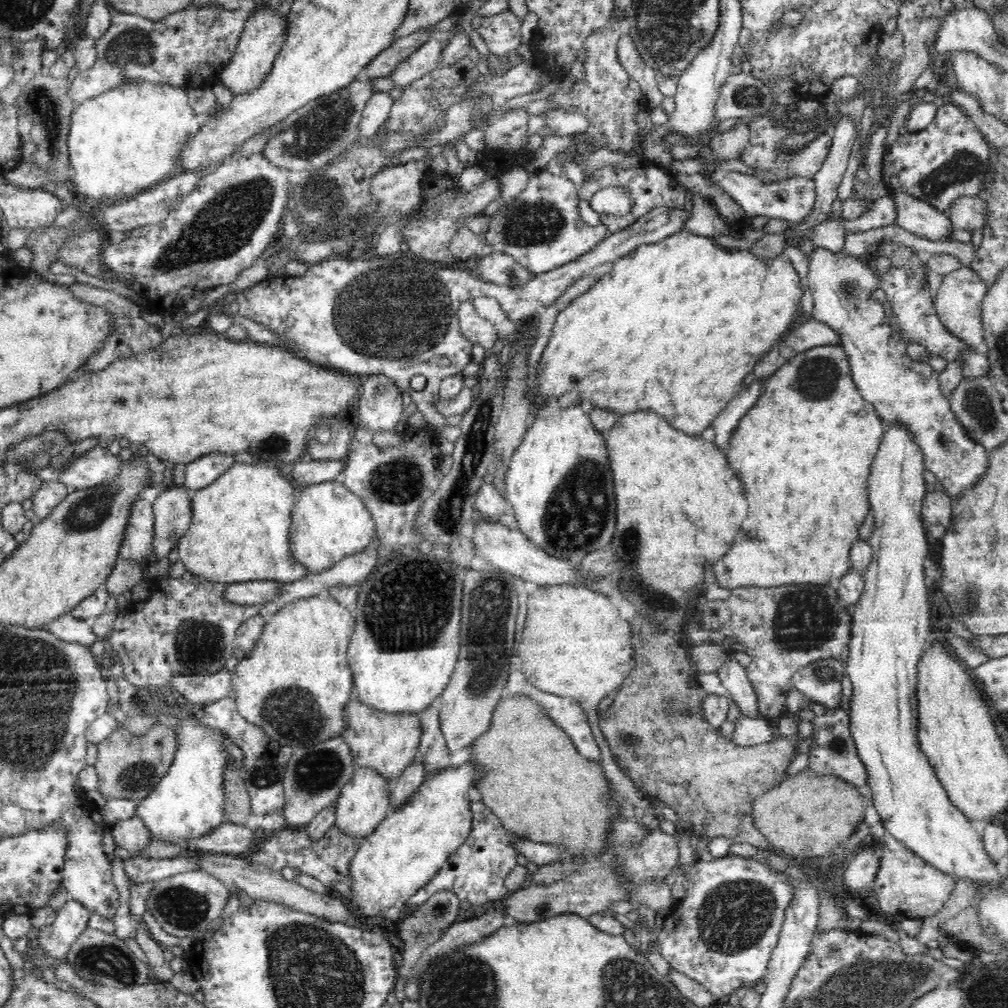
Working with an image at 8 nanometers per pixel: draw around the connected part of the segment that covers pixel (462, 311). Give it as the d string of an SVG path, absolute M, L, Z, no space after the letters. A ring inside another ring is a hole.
M471 301L462 302L458 312L459 326L464 336L472 343L486 350L494 348L498 342L498 331L485 318L478 316Z

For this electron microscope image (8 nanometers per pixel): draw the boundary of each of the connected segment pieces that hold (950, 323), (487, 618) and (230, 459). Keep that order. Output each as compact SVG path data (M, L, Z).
M962 267L943 275L942 283L938 288L938 296L934 300L934 308L950 334L957 340L972 347L974 350L987 354L987 346L984 340L984 329L981 317L981 302L987 293L988 285L984 279L970 267Z
M494 566L476 571L468 569L464 580L461 649L448 687L438 699L440 728L449 754L472 747L476 738L490 730L496 704L506 696L512 669L514 632L518 614L518 594L506 574Z
M210 453L189 462L185 466L184 486L191 492L195 492L210 486L225 470L235 463L233 454Z

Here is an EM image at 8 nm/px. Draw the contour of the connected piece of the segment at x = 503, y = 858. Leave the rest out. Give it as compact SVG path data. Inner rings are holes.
M472 801L472 833L468 840L456 850L454 854L448 857L448 860L440 867L440 870L423 886L420 887L407 900L408 906L422 906L428 902L428 899L436 892L441 890L452 890L460 899L460 908L478 907L494 905L498 900L508 896L509 890L504 886L504 880L512 869L517 865L516 858L518 853L514 850L509 840L515 835L514 832L506 832L501 820L489 809L483 801Z

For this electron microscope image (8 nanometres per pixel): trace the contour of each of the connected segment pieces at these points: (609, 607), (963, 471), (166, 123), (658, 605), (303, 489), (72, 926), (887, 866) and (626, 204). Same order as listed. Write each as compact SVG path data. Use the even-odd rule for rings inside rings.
M555 585L540 587L527 598L526 624L522 632L518 655L522 660L521 671L532 682L533 686L544 690L548 694L569 697L580 702L587 714L588 721L590 721L594 739L600 748L600 763L604 767L604 774L610 780L614 792L633 805L636 816L636 804L634 804L634 798L630 796L635 785L614 759L609 744L599 728L599 714L597 712L600 700L603 700L606 696L611 696L613 694L612 690L616 690L624 682L624 678L632 672L632 669L636 668L630 624L622 618L622 612L620 612L618 604L612 604L610 600L612 599L592 592L592 590L587 590L584 586Z
M815 246L808 258L808 286L812 292L814 308L811 318L823 322L839 338L839 344L845 350L849 361L851 373L860 391L860 394L866 401L873 406L874 410L884 424L890 424L894 421L906 421L910 431L916 435L914 441L920 443L924 457L926 457L926 468L938 477L942 483L945 492L951 496L953 502L964 494L964 490L972 490L982 478L988 473L990 468L990 457L986 447L970 437L962 421L956 417L952 411L949 399L946 399L940 390L938 382L939 373L932 366L913 361L906 353L907 344L900 337L900 333L892 329L885 312L883 303L872 298L872 294L882 288L882 277L876 272L874 262L869 256L850 256L841 251L831 251L828 247Z
M140 78L140 80L128 80L128 82L120 84L120 86L113 88L113 90L108 90L108 92L104 92L104 94L100 94L100 96L96 96L94 99L90 98L90 100L84 101L72 112L72 116L70 116L67 138L69 164L72 166L71 181L75 182L75 191L79 196L86 196L97 200L100 198L121 200L133 196L160 181L164 181L166 178L170 177L170 172L172 172L173 164L176 160L176 154L178 154L178 150L182 148L182 144L200 127L200 122L198 121L197 115L190 107L188 96L184 89L168 84L149 82L149 80L143 80L142 78Z
M638 410L632 414L622 414L619 421L611 426L606 432L606 446L610 453L610 465L616 474L616 494L618 494L618 526L620 526L620 534L616 534L616 538L612 538L612 547L616 549L617 556L620 560L626 560L628 568L622 574L628 574L628 600L632 604L636 604L636 610L640 614L652 614L652 620L658 626L664 626L668 632L680 632L680 628L684 626L684 620L692 617L691 610L696 607L694 602L698 592L703 594L703 578L705 566L712 567L714 563L723 558L728 550L729 544L733 541L735 534L741 530L742 520L746 519L748 514L748 502L744 496L744 482L742 478L736 474L734 467L728 463L726 450L718 449L718 445L712 442L702 440L700 434L691 435L684 431L676 429L670 425L670 421L658 412L650 412L650 410Z
M343 459L296 462L287 470L298 487L291 510L289 528L292 555L314 574L324 572L340 560L358 554L376 537L375 522L362 498L344 485L341 475L346 468Z
M71 898L58 910L56 920L37 930L34 943L43 948L52 958L66 960L72 944L87 927L91 913L81 903Z
M884 846L876 848L876 853L880 855L880 870L869 889L875 892L879 908L889 918L901 922L908 918L924 919L940 914L956 890L958 879L954 875L936 868L910 848L893 851Z
M608 186L596 191L590 198L591 208L598 214L610 214L618 217L627 216L631 210L632 199L629 191Z

